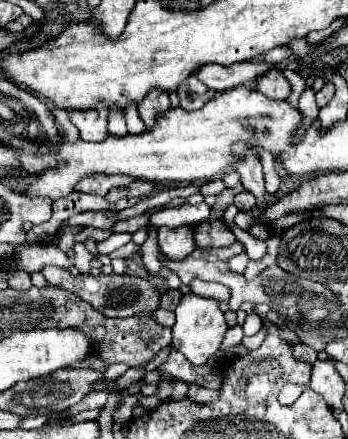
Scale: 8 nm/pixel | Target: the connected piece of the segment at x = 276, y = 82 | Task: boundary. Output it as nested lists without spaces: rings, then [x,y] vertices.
[[[271,70],[265,76],[257,78],[257,90],[271,100],[287,100],[291,94],[291,84],[285,80],[281,70]]]

